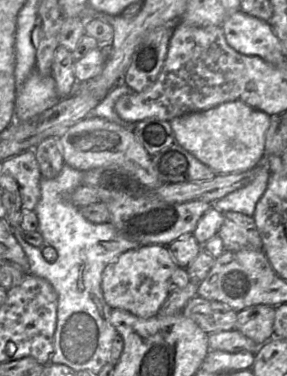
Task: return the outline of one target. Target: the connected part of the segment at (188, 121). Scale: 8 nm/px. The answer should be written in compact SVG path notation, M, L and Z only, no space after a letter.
M236 100L205 111L192 112L169 121L175 143L179 144L216 174L244 172L265 164L265 135L271 117Z

